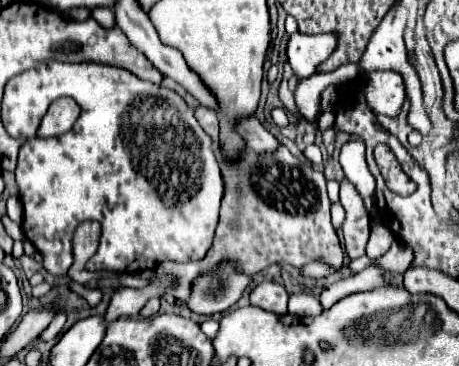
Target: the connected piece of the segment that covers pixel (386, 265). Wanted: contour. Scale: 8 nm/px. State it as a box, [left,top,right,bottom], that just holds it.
[378,239,414,273]

